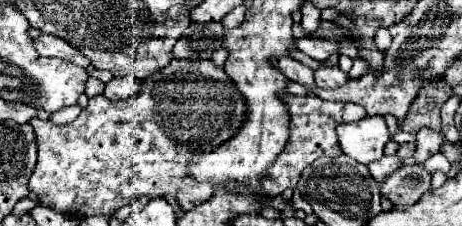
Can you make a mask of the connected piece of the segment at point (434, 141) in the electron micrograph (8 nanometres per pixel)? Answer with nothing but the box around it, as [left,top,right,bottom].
[414,130,444,164]

